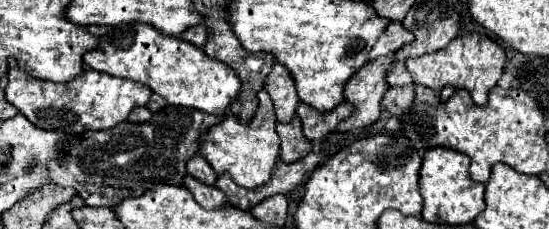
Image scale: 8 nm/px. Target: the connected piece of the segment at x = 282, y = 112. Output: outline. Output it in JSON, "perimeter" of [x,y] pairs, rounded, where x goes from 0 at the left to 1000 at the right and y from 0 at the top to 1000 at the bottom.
{"perimeter":[[[501,279],[486,323],[479,384],[497,437],[505,533],[530,533],[537,507],[537,472],[545,454],[545,419],[537,402],[534,341],[523,323],[523,297],[512,279]]]}

